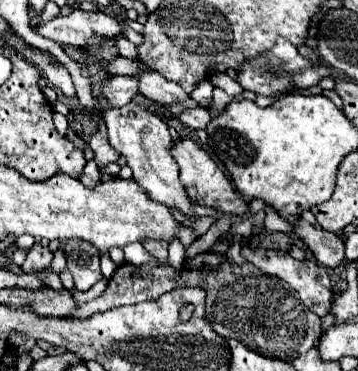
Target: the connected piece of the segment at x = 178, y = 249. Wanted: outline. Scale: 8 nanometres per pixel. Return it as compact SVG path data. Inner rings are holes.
M179 240L171 242L171 246L169 246L169 258L167 260L171 262L171 268L175 268L175 270L183 268L181 264L185 260L185 248L183 248L183 244Z

